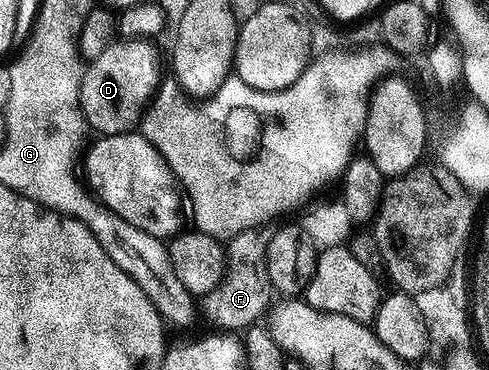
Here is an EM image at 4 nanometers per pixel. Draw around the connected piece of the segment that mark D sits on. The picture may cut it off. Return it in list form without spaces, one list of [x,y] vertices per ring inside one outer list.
[[[118,38],[108,45],[104,54],[100,54],[100,58],[89,61],[85,65],[80,86],[82,117],[93,131],[95,128],[98,136],[115,136],[139,127],[143,112],[146,111],[154,98],[154,93],[158,91],[164,80],[162,60],[158,57],[158,48],[154,44],[157,43],[150,38]]]

